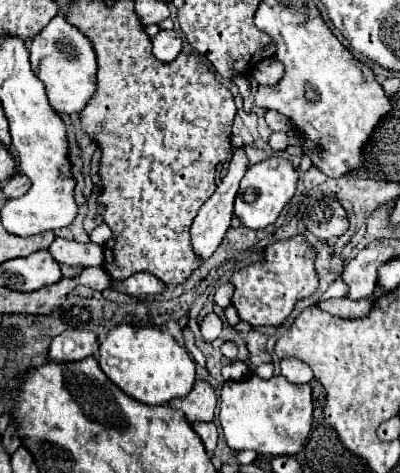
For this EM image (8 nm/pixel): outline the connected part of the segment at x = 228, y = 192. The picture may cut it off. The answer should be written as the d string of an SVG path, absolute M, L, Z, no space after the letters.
M231 142L229 172L227 172L227 176L221 180L221 184L217 186L217 190L213 192L213 196L211 196L211 198L205 202L205 206L199 210L197 218L195 218L193 224L191 224L191 246L193 246L193 252L199 256L201 264L203 264L207 258L211 258L211 254L217 250L217 246L221 244L221 240L223 240L223 236L225 236L225 232L227 232L227 228L229 228L229 222L231 222L231 218L233 218L233 200L235 200L235 194L237 194L237 190L239 190L239 182L241 182L241 178L245 176L247 168L249 168L249 158L247 158L245 150L239 148L239 146L235 146L235 144Z

